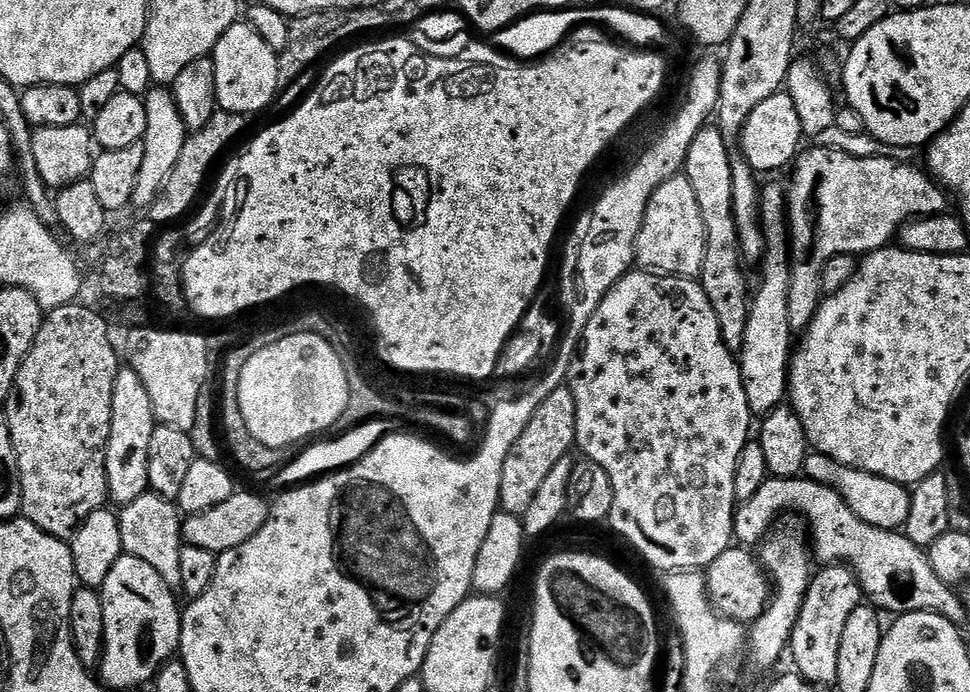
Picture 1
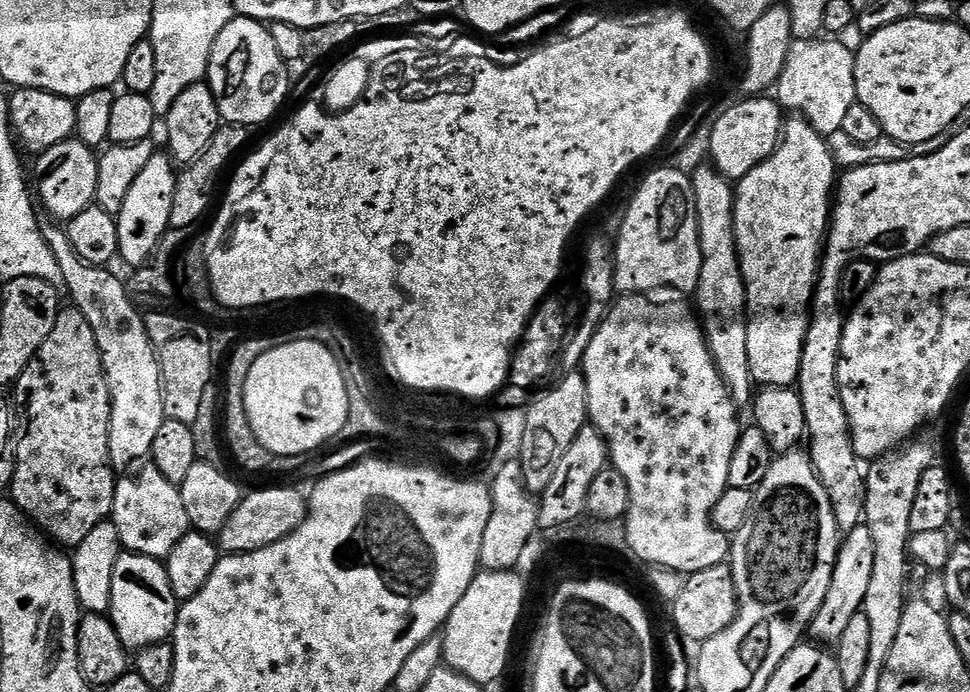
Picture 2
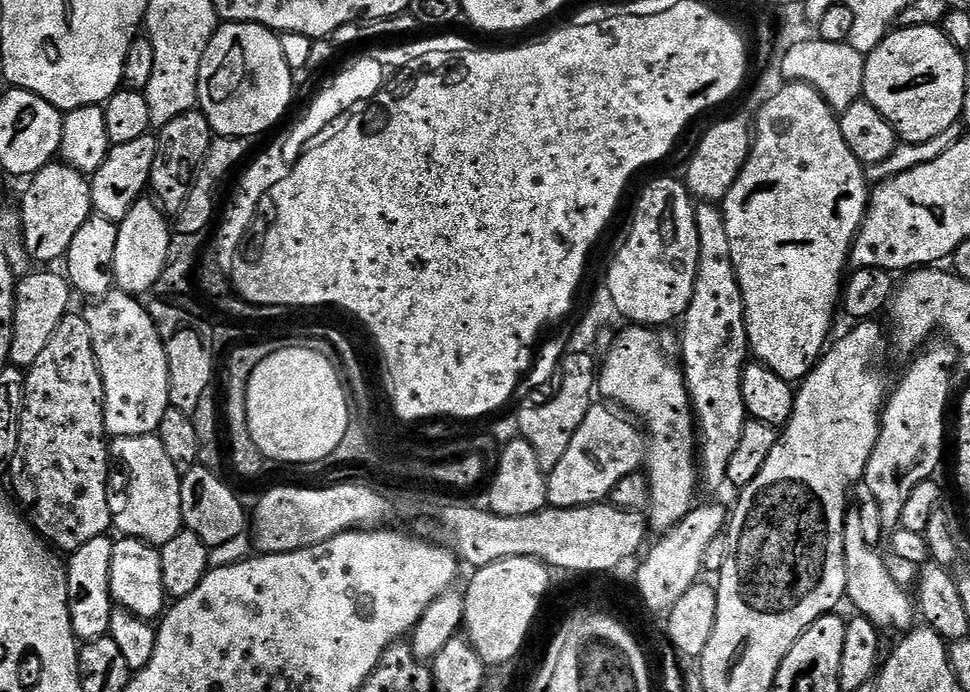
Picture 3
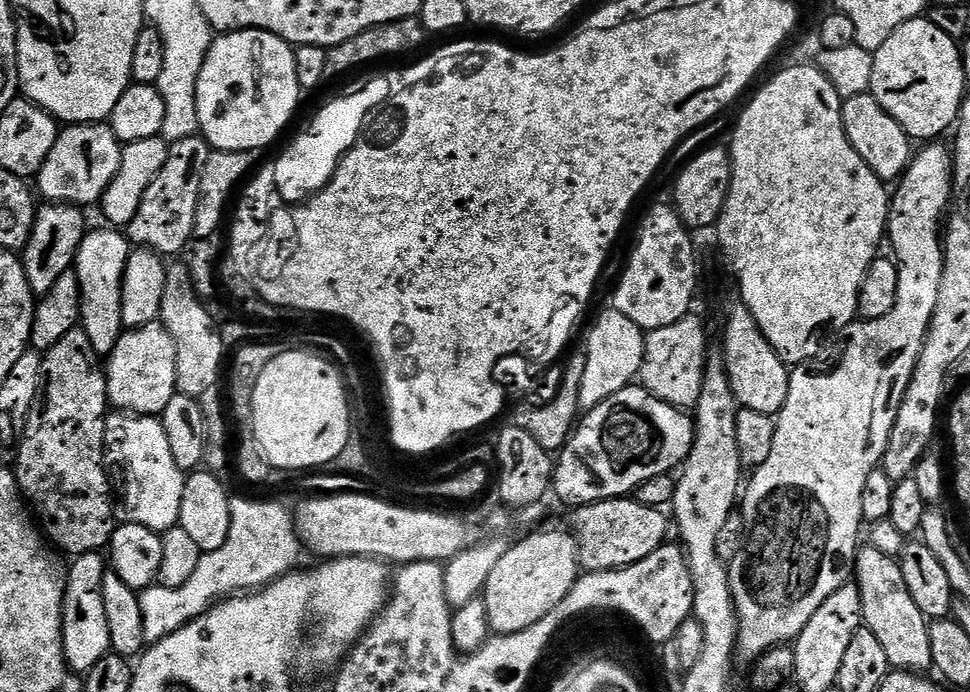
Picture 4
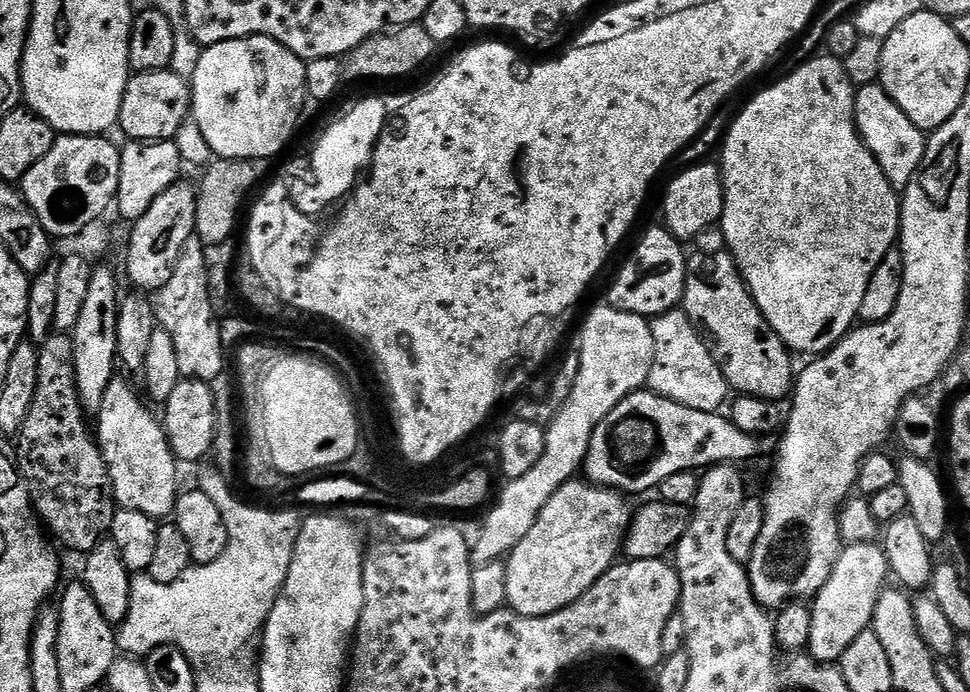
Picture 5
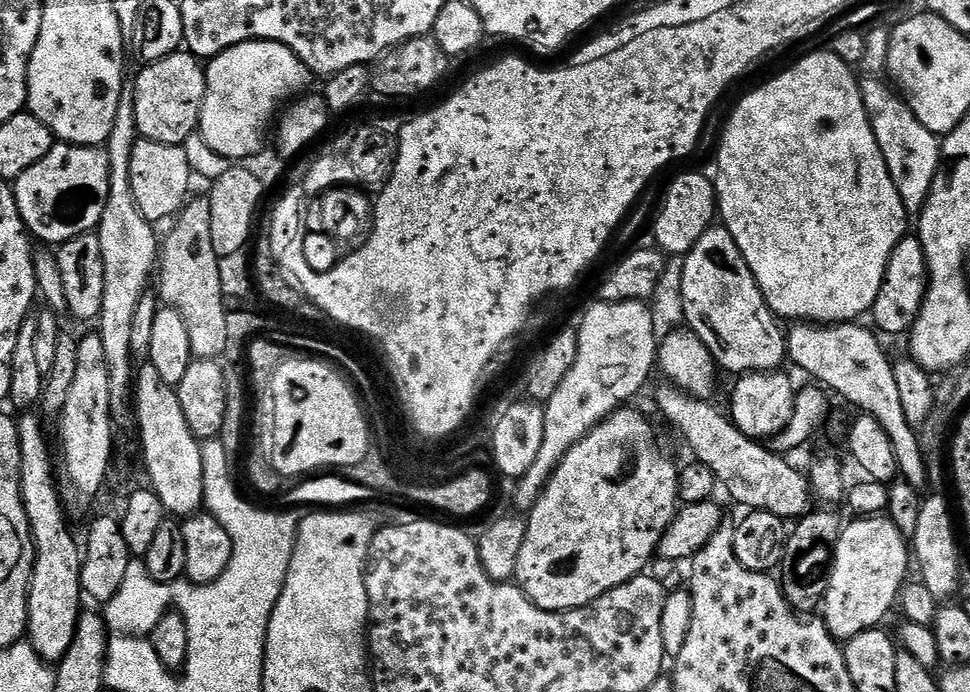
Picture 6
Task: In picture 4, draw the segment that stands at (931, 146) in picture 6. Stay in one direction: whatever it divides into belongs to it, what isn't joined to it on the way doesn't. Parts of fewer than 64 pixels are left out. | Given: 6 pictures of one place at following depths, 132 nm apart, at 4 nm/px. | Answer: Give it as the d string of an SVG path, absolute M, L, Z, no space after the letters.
M871 91L860 93L843 101L842 122L850 146L858 150L862 162L866 162L870 170L874 170L876 177L885 182L899 181L912 162L914 144L906 134L906 130L902 130L902 126L898 126L898 122L894 122L894 118L890 118L886 110L882 110L879 102L872 97Z

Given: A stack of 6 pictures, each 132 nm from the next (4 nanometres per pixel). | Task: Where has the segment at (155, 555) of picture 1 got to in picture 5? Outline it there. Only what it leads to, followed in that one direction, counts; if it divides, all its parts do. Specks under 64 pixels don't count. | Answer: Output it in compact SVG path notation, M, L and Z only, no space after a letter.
M119 378L109 381L95 412L94 439L100 445L115 503L121 509L153 518L171 517L176 510L178 495L178 461L157 413L155 416L150 412L140 402L135 390Z

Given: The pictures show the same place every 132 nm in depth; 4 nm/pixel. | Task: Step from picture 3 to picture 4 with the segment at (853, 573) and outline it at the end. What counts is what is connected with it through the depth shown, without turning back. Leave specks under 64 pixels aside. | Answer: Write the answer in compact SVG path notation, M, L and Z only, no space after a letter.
M871 546L861 547L854 561L854 583L860 592L863 627L878 638L882 650L886 650L889 665L902 672L927 673L932 668L929 621L924 619L922 610L918 610L914 598L910 598L910 590L906 590L906 578L902 578L899 563L893 557L882 554L882 550Z

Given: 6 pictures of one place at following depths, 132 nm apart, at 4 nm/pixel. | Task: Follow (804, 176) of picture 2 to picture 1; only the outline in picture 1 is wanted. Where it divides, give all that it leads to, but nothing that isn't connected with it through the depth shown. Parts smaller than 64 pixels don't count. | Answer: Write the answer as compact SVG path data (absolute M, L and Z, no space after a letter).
M776 184L763 185L760 194L760 223L765 249L760 268L760 285L755 285L750 300L746 338L738 353L746 402L753 417L769 416L785 403L788 394L788 369L794 351L794 333L790 326L790 237L786 223L786 192Z

